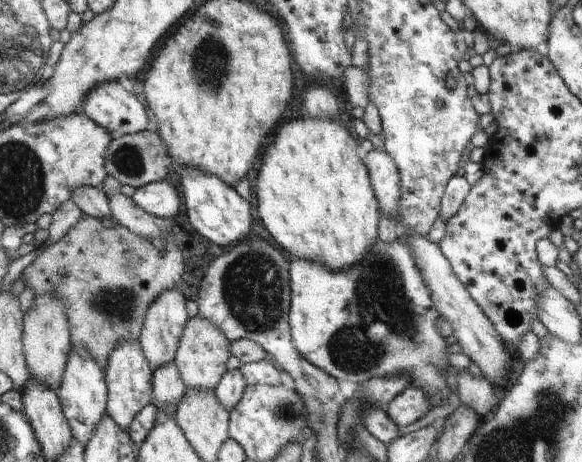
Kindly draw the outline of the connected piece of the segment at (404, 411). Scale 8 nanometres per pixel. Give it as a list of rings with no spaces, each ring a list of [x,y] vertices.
[[[408,386],[392,402],[386,404],[384,410],[396,425],[406,427],[406,425],[418,421],[420,417],[424,417],[430,407],[423,390]]]

